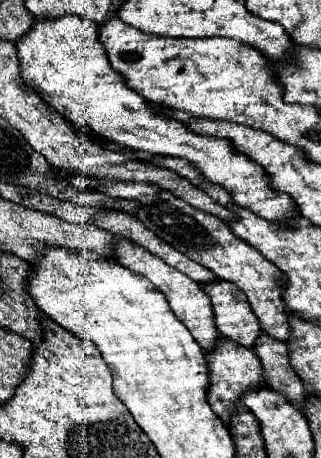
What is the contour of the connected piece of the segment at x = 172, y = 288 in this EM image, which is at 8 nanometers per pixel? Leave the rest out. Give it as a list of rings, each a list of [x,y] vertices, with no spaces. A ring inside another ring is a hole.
[[[119,240],[119,250],[115,252],[115,260],[145,276],[157,290],[161,290],[167,300],[169,300],[169,306],[171,310],[175,312],[175,316],[189,328],[189,332],[193,334],[193,338],[199,342],[199,346],[205,350],[205,352],[213,352],[213,348],[217,346],[217,340],[219,340],[219,332],[217,332],[217,326],[215,326],[215,312],[213,312],[213,306],[209,302],[209,296],[205,294],[205,290],[201,288],[201,284],[197,284],[195,280],[191,280],[189,276],[185,276],[183,272],[171,268],[169,264],[165,264],[163,260],[159,260],[157,256],[153,256],[151,252],[143,250],[141,246],[135,246],[133,242],[127,242],[127,240]]]

